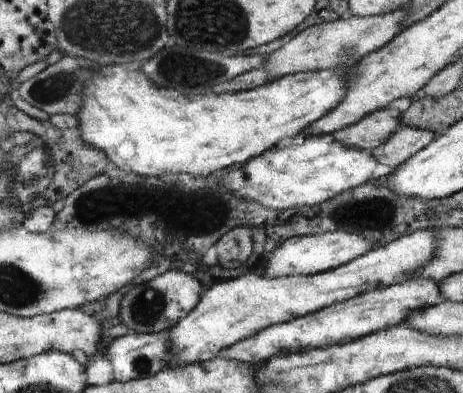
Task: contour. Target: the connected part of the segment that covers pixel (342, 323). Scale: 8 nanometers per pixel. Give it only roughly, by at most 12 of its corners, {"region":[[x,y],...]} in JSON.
{"region":[[409,278],[274,324],[226,347],[259,366],[282,350],[326,348],[402,325],[441,302]]}

